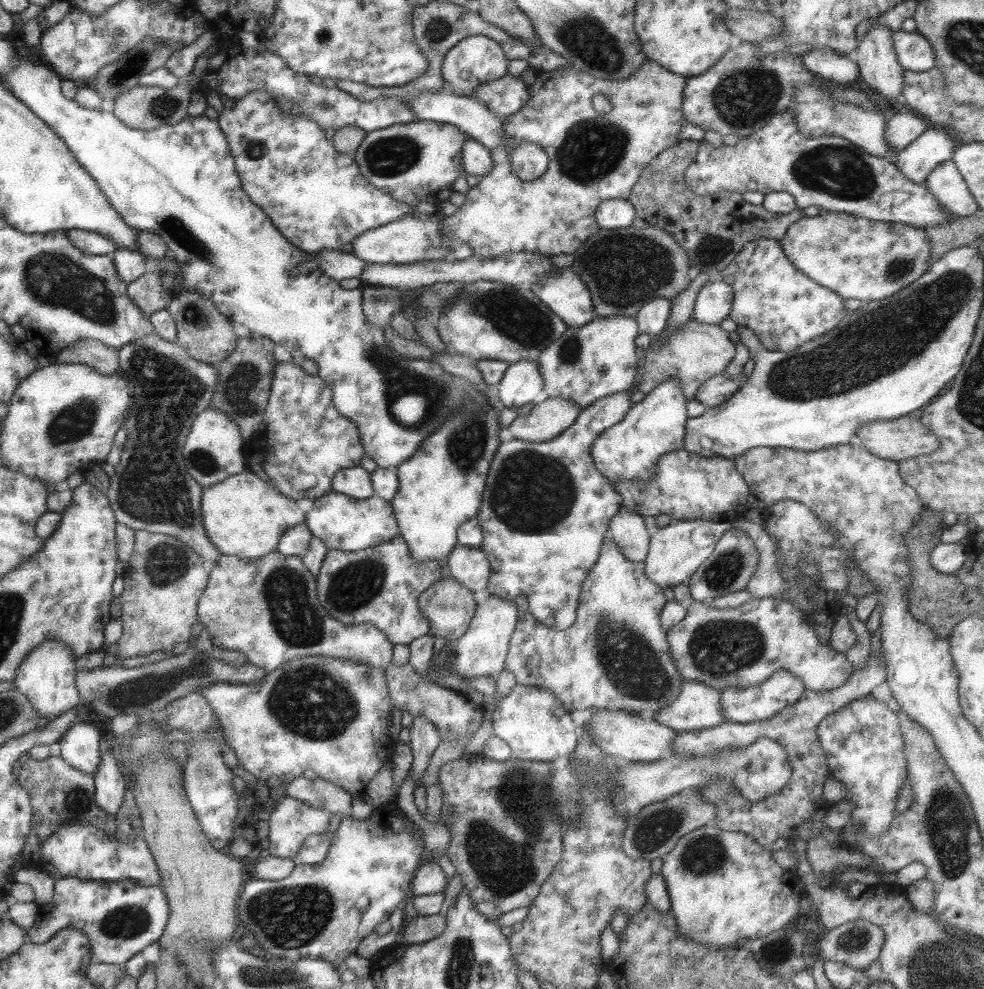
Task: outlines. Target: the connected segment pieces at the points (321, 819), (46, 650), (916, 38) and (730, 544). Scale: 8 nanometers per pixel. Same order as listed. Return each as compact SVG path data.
M283 797L267 819L267 852L277 858L294 860L295 853L307 837L327 833L329 818L324 810L315 810L303 801Z
M46 640L30 650L30 653L20 662L11 684L17 693L27 697L37 717L53 721L78 704L79 694L75 689L77 670L74 667L74 658L74 654L62 642Z
M891 31L896 61L903 70L925 72L934 67L934 52L923 36L916 32Z
M735 528L727 529L716 540L711 554L695 569L688 578L688 589L694 601L709 602L727 593L744 589L758 563L758 552L752 540Z

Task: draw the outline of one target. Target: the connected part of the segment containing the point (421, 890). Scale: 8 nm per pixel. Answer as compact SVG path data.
M423 858L412 876L409 895L425 896L441 893L444 886L446 886L445 873L441 867L430 858Z

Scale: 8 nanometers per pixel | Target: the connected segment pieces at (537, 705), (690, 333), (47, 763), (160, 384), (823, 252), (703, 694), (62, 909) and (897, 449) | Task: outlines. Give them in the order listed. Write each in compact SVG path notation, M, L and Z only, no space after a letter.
M515 684L513 689L497 703L491 713L492 736L501 739L510 749L510 758L531 760L531 762L551 762L557 758L568 758L578 741L578 729L573 726L569 712L551 695L551 692Z
M693 319L685 321L678 329L660 332L650 339L647 350L638 350L637 380L633 388L645 395L664 380L676 378L682 395L693 399L699 386L714 374L723 373L724 366L735 354L735 345L730 342L727 331L718 325L699 324Z
M59 757L45 758L45 760L32 760L27 758L17 774L18 785L27 791L32 810L33 833L37 842L43 842L63 825L81 824L95 827L114 836L116 825L114 815L109 815L97 808L94 803L94 780L92 775L83 774L71 768L67 762Z
M155 333L131 340L117 351L118 372L126 379L130 400L122 427L126 432L123 448L115 474L109 477L106 497L117 524L125 524L134 531L146 530L155 534L172 536L186 544L204 564L212 566L222 554L207 538L200 513L201 486L187 474L180 448L188 435L195 415L208 407L216 385L216 370L213 365L195 360L183 348L169 343Z
M822 211L813 218L804 216L801 220L789 224L778 244L781 246L783 255L791 261L791 264L794 264L798 272L807 276L807 279L832 290L845 300L851 298L851 300L867 303L873 300L882 301L907 285L912 285L935 261L928 262L928 253L931 253L931 250L928 250L924 230L911 228L905 224L866 220L839 212Z
M683 681L679 695L651 720L677 733L714 728L723 723L719 691L701 682Z
M63 877L54 880L52 910L25 930L25 941L43 944L57 932L74 928L85 935L92 963L121 966L142 948L158 940L165 928L168 904L157 886L143 886L130 880L81 880Z
M908 415L893 420L871 421L859 425L855 429L854 437L869 454L881 460L896 463L907 462L916 456L929 454L939 446L939 440L936 440L935 435L929 432L919 420L909 418Z

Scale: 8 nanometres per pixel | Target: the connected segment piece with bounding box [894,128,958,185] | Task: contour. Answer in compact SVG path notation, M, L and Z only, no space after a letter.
M941 128L925 129L911 144L896 154L895 166L899 172L913 184L923 184L927 175L939 164L950 160L951 153L958 146L958 143Z

